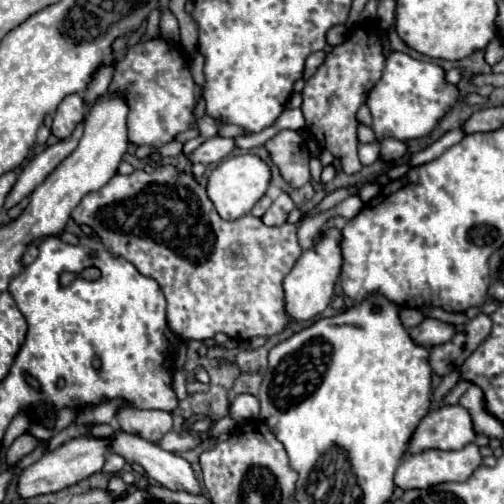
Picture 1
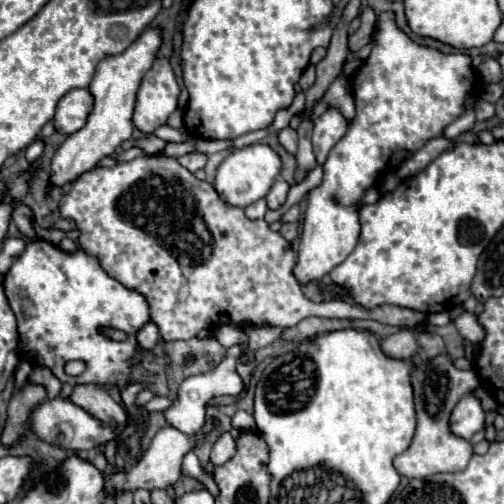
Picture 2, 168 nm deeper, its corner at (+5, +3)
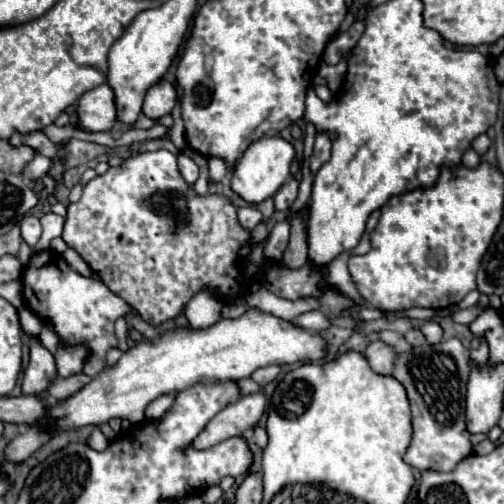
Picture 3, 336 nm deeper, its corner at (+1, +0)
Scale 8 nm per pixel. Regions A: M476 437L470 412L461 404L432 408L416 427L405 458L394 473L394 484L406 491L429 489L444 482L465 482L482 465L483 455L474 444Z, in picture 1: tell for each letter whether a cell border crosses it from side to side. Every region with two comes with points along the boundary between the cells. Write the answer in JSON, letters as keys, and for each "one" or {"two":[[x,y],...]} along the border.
{"A":{"two":[[473,443],[467,443],[459,449],[429,448],[409,453],[405,456]]}}

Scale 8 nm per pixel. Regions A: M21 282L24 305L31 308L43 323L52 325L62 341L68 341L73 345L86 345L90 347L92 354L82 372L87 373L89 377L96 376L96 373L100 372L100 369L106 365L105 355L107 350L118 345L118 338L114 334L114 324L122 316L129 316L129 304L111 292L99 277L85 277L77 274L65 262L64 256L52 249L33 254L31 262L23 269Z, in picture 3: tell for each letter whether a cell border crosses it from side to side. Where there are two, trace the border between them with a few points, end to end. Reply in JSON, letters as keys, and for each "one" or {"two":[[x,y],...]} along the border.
{"A":"one"}

